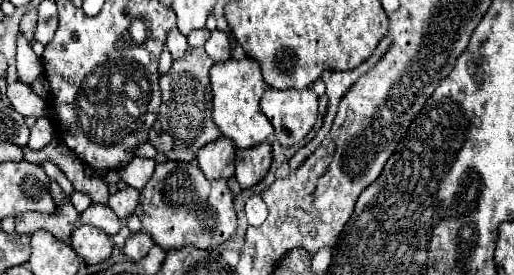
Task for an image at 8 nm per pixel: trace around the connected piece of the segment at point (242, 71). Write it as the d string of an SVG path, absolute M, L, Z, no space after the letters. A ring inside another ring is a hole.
M253 58L215 62L211 68L211 88L213 88L213 120L221 128L225 138L231 138L237 148L257 146L271 138L273 126L259 108L259 100L267 88L259 64Z

